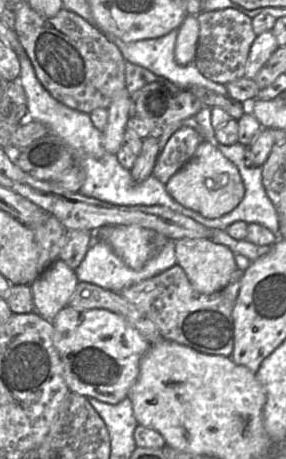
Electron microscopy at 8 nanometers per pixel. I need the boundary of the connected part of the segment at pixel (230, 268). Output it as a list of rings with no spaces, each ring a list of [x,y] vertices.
[[[209,238],[176,240],[175,256],[192,287],[203,294],[224,288],[238,269],[232,250]]]

